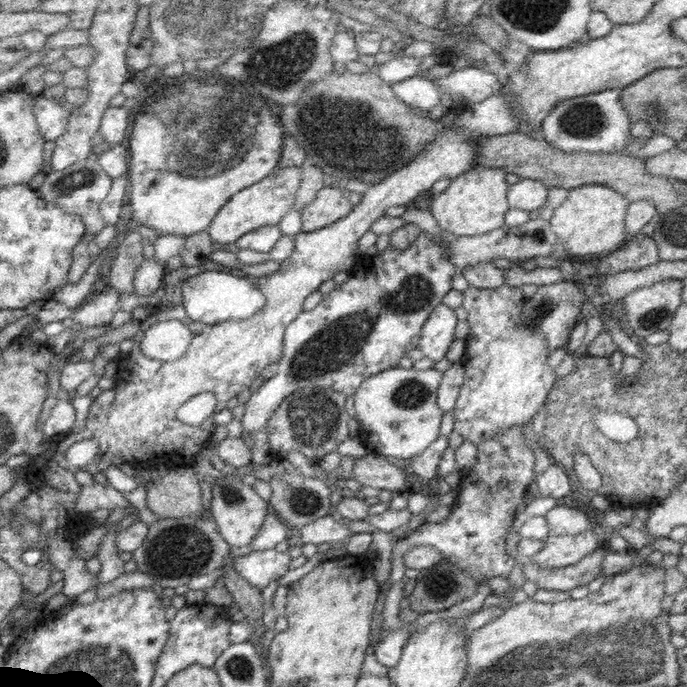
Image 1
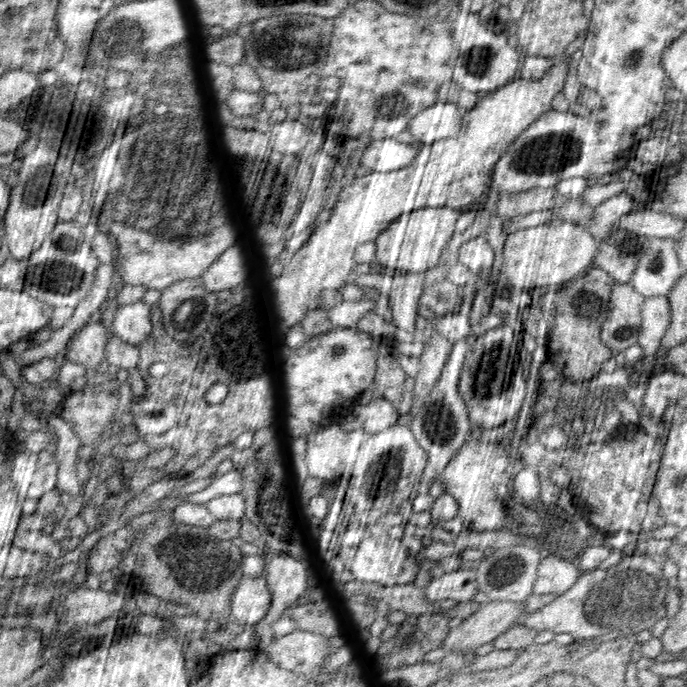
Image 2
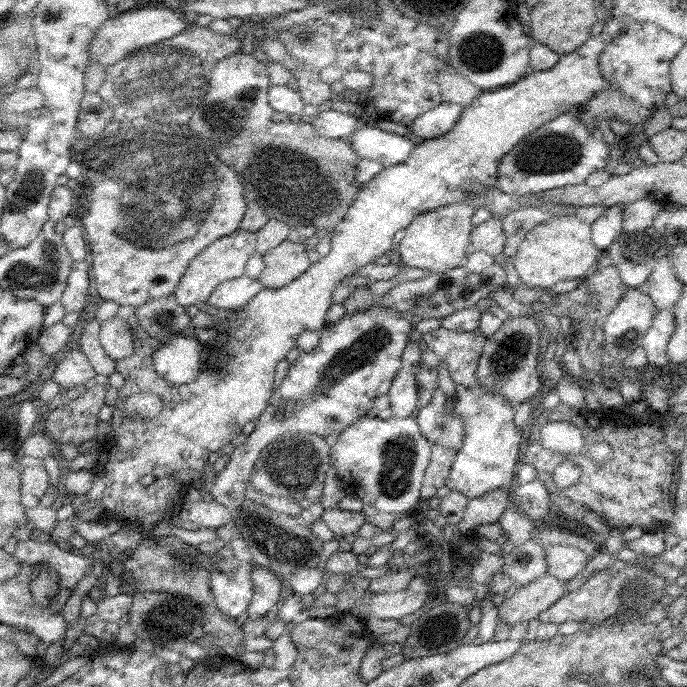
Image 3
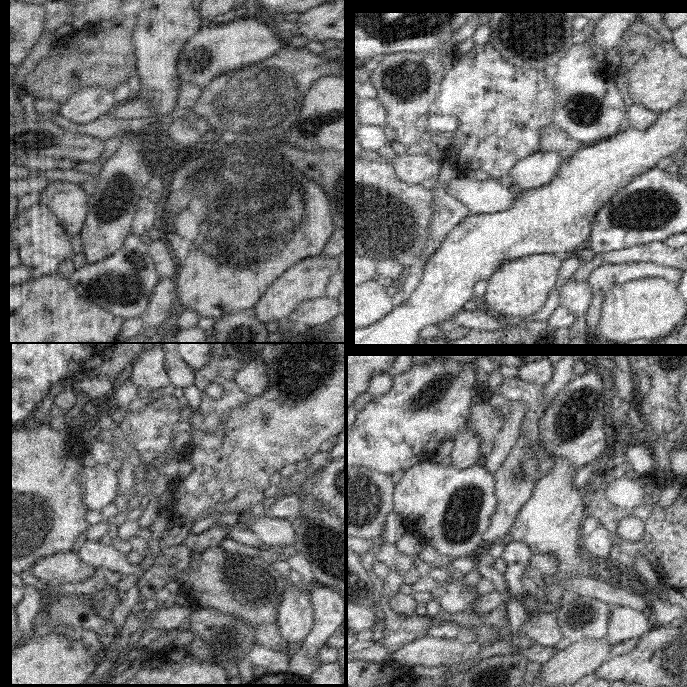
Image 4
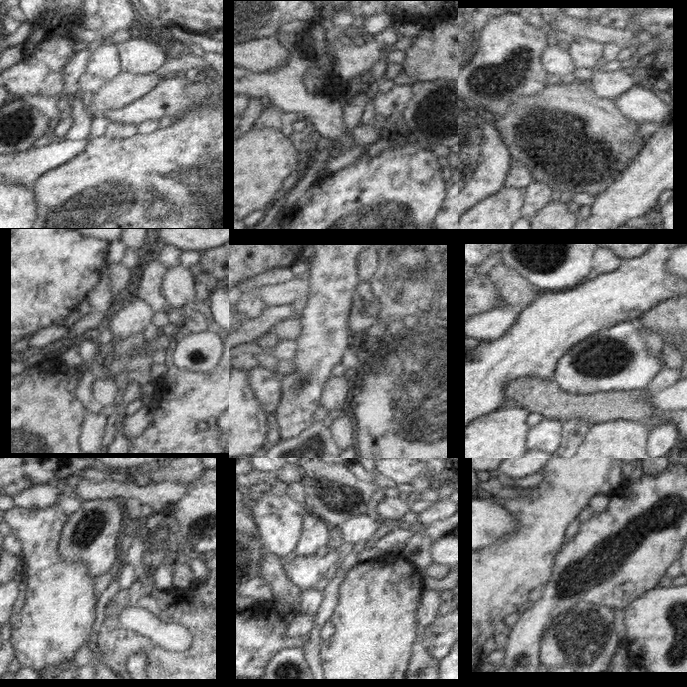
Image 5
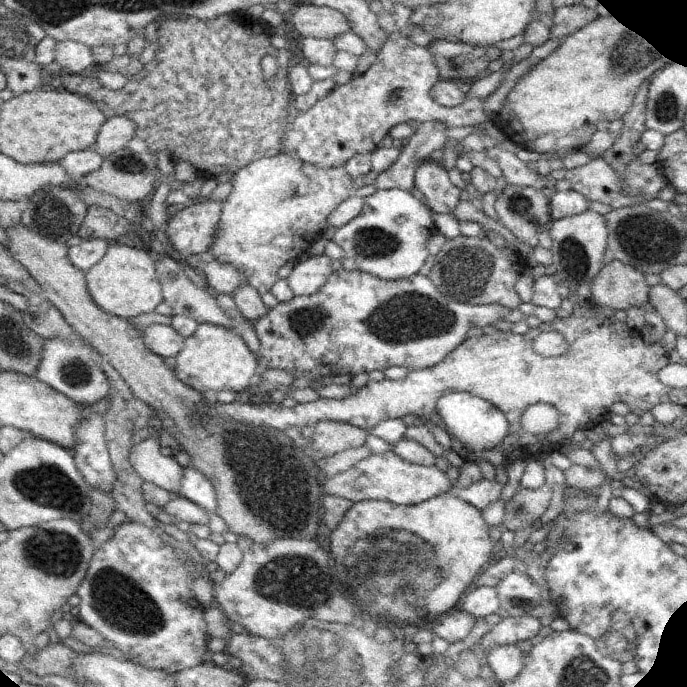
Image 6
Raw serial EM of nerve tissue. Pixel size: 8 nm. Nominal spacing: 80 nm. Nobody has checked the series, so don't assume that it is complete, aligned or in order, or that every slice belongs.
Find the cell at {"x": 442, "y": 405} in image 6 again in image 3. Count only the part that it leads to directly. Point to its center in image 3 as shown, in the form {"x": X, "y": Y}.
{"x": 179, "y": 362}

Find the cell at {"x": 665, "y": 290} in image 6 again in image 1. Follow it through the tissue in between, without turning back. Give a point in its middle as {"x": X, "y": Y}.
{"x": 97, "y": 496}

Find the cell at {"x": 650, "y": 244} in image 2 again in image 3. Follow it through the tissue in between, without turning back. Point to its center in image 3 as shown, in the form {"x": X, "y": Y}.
{"x": 662, "y": 288}

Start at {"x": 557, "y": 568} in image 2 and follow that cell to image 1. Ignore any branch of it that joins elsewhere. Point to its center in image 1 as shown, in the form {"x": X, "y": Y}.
{"x": 563, "y": 520}

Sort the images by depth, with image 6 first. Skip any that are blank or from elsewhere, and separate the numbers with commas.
6, 1, 5, 3, 4, 2

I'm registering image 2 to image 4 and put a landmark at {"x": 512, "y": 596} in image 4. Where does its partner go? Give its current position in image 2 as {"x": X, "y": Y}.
{"x": 433, "y": 553}

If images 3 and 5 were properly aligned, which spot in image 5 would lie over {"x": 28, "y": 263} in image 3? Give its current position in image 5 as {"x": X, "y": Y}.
{"x": 296, "y": 454}

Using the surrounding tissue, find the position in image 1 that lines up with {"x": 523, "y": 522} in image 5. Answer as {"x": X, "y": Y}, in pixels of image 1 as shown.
{"x": 261, "y": 296}

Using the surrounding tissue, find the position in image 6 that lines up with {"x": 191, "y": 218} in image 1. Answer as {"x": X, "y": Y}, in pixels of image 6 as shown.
{"x": 452, "y": 508}

